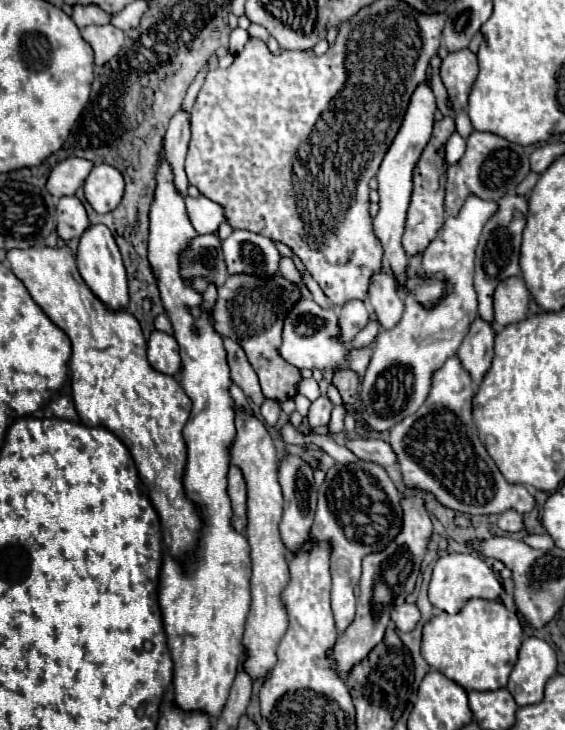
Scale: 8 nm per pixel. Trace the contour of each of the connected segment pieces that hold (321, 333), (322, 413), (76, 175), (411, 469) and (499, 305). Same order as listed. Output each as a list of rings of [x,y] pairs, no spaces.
[[[301,300],[285,318],[283,344],[281,344],[279,352],[289,364],[297,366],[299,370],[317,368],[317,370],[337,372],[337,370],[343,370],[349,366],[351,350],[369,346],[377,338],[379,330],[381,330],[379,320],[369,320],[367,326],[359,334],[355,334],[355,338],[341,342],[341,326],[339,326],[337,312],[333,308],[321,308],[313,300]]]
[[[319,396],[311,408],[309,408],[309,414],[307,414],[307,422],[311,428],[321,428],[321,426],[327,426],[329,424],[329,418],[331,418],[331,400],[327,396]]]
[[[65,158],[51,170],[49,180],[47,180],[47,192],[57,198],[75,194],[77,188],[83,186],[83,182],[93,166],[95,164],[85,158]]]
[[[451,356],[435,374],[425,404],[389,430],[389,444],[397,454],[403,482],[411,490],[431,492],[445,508],[463,514],[501,514],[509,508],[519,514],[535,506],[523,484],[509,484],[487,454],[473,422],[473,396],[477,386],[457,356]]]
[[[509,278],[501,282],[493,294],[495,300],[495,324],[499,328],[521,322],[529,312],[529,290],[521,278]]]

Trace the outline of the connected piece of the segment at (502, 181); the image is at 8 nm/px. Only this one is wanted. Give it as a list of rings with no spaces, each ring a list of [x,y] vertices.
[[[473,130],[467,138],[467,150],[463,158],[447,168],[447,184],[445,184],[445,208],[447,214],[455,216],[467,194],[475,192],[485,200],[499,200],[507,194],[515,192],[515,186],[529,174],[529,156],[523,146],[513,144],[491,132]]]

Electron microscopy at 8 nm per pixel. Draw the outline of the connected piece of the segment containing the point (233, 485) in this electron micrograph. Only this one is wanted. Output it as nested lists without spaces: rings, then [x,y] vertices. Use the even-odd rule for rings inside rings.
[[[231,466],[229,470],[229,496],[233,504],[233,526],[237,532],[243,532],[247,526],[247,488],[237,466]]]

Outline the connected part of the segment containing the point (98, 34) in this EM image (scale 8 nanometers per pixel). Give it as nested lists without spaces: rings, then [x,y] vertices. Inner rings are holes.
[[[91,24],[81,30],[81,36],[95,50],[95,64],[103,66],[109,62],[123,46],[123,30],[113,24]]]

